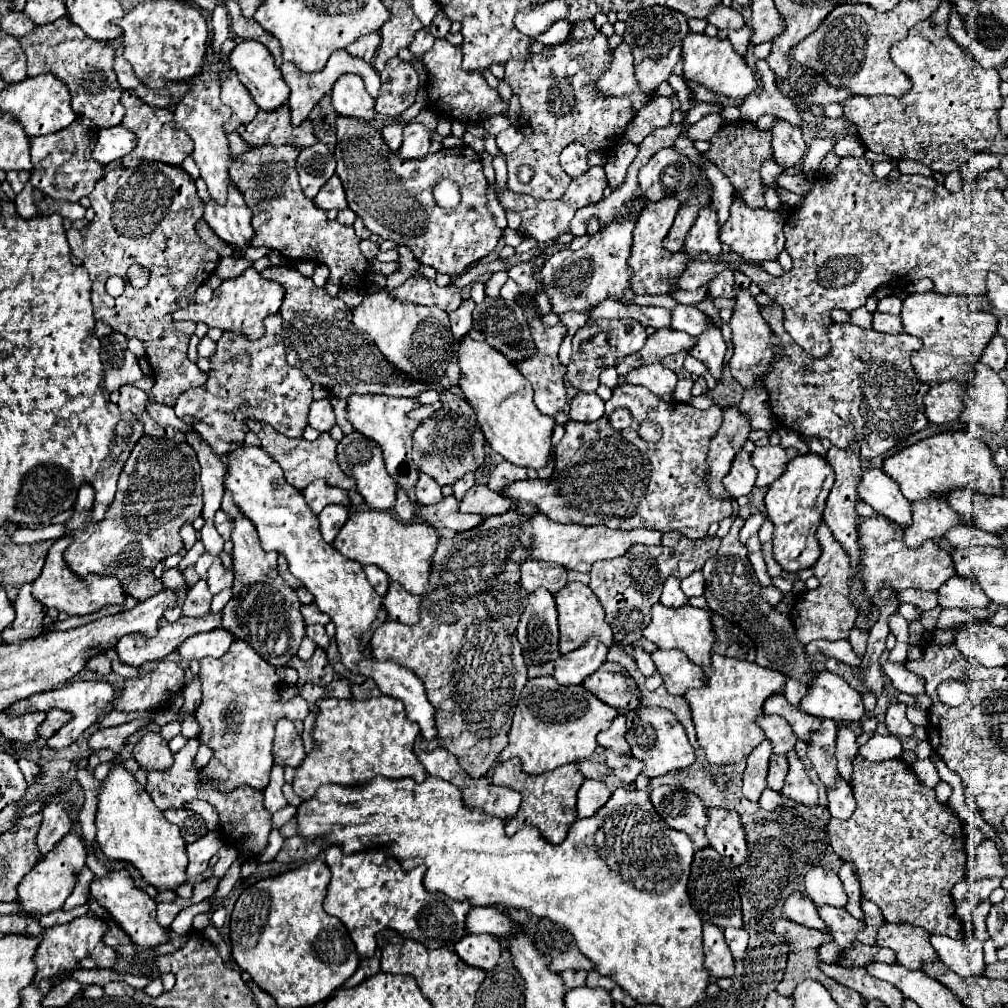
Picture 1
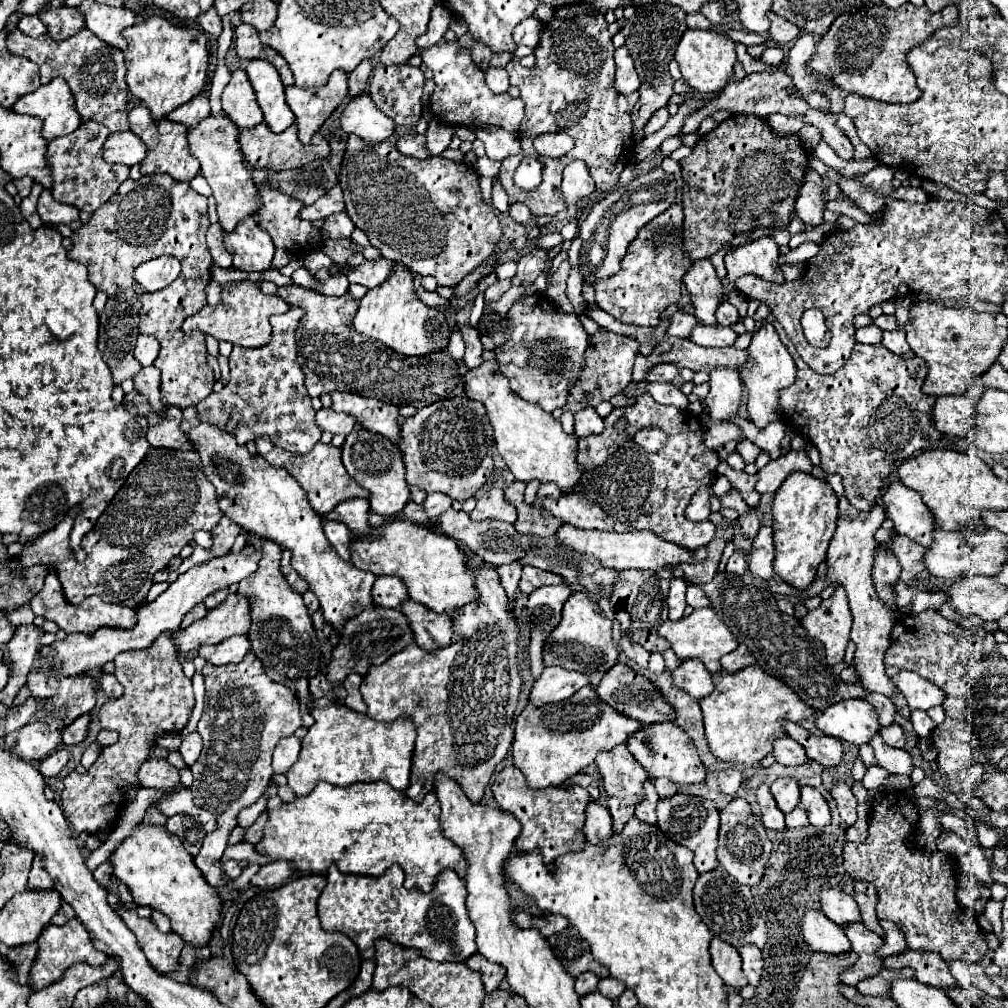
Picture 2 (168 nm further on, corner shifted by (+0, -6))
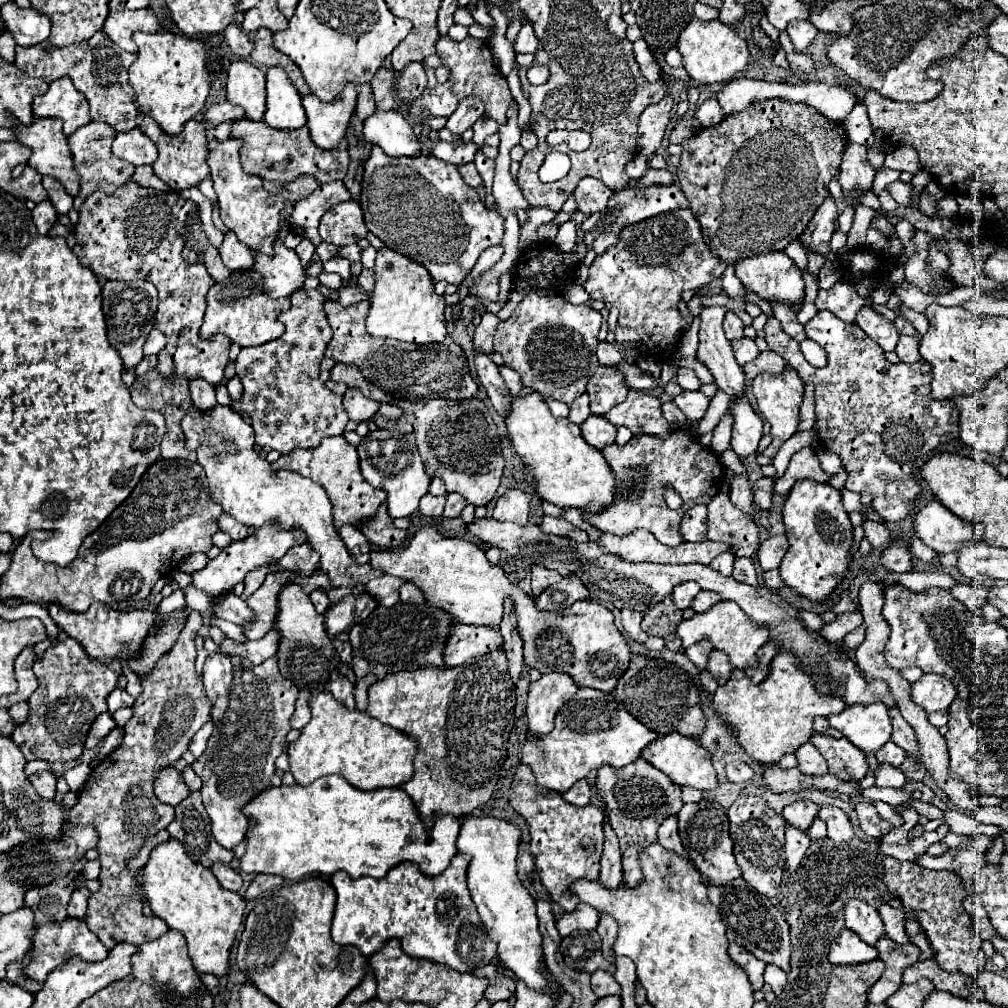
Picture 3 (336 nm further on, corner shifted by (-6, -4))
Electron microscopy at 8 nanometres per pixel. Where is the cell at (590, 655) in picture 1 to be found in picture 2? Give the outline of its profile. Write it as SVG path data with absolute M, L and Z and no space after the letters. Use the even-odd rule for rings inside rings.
M545 667L541 677L533 683L531 701L533 705L565 701L585 685L589 685L589 677L579 671L567 671L563 667Z

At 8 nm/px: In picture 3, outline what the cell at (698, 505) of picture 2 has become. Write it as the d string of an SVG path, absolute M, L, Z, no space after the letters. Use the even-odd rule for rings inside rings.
M705 505L691 507L681 519L679 529L681 529L683 541L689 541L689 543L707 541L707 507Z

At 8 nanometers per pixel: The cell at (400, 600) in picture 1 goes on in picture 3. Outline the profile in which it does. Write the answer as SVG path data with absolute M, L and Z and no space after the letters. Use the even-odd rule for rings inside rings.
M453 625L453 637L445 647L445 661L455 667L473 657L497 651L503 647L503 637L497 629L473 627L473 625Z

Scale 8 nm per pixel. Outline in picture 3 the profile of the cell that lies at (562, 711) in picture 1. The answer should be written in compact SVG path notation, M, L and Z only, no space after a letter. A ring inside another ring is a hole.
M585 687L559 709L555 729L549 735L527 739L523 747L523 763L531 765L541 787L565 793L573 783L585 779L601 765L623 767L629 761L639 759L641 751L655 739L659 739L659 735L639 723L611 693Z

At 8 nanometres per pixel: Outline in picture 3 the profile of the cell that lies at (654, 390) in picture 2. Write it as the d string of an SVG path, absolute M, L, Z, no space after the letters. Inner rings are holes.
M683 391L681 395L677 395L677 397L673 397L673 403L685 413L685 417L691 421L691 419L695 419L695 421L699 421L703 415L705 415L705 411L707 411L707 407L709 407L709 397L707 395L703 395L701 391Z

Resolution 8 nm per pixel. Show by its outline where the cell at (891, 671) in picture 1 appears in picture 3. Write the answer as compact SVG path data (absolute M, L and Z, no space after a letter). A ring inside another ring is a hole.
M925 673L917 683L913 683L913 701L927 713L947 709L955 695L955 685L947 677L935 673Z

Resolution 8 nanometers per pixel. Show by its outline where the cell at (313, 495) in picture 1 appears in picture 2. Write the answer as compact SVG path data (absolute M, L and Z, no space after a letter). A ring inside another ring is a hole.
M347 499L339 503L335 509L331 509L323 519L341 521L345 523L355 537L363 537L371 533L371 525L367 521L369 517L369 501L367 499Z

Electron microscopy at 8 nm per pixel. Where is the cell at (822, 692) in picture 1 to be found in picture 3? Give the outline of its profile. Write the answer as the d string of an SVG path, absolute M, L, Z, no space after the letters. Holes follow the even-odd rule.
M881 703L853 705L827 717L831 727L839 729L855 747L865 753L879 751L891 739L889 711Z

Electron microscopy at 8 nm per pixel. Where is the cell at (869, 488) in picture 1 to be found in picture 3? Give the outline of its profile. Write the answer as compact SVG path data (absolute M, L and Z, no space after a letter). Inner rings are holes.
M931 501L917 513L915 531L919 539L937 553L957 553L961 545L981 541L985 529L983 525L967 525L939 501Z

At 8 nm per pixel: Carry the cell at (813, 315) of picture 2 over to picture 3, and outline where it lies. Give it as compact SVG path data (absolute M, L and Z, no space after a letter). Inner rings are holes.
M817 311L805 325L805 331L807 337L819 343L829 355L829 363L823 369L805 361L799 343L783 333L775 317L769 317L765 325L765 341L771 351L785 357L789 367L795 369L805 383L813 381L817 435L827 449L841 457L849 473L845 489L871 493L871 505L883 519L905 519L921 495L915 469L925 465L941 443L957 437L955 403L935 401L931 397L931 373L921 369L921 361L913 365L889 363L883 357L883 349L857 325L845 325L829 311ZM815 371L817 377L813 377Z

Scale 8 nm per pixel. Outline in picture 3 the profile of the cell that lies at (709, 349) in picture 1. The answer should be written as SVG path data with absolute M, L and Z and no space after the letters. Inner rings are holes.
M739 397L737 401L731 401L731 411L735 415L731 447L743 459L757 451L759 441L763 437L763 421L751 409L747 397Z

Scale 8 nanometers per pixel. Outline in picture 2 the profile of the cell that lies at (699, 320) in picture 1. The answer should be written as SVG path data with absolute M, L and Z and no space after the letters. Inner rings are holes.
M695 323L689 341L695 345L703 347L729 347L737 339L737 333L731 327L721 327L719 323L715 325L705 325L705 323Z

